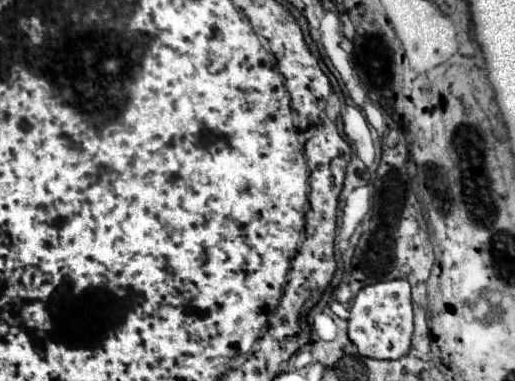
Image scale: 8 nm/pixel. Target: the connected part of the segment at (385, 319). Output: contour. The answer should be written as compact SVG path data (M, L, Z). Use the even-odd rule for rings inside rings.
M389 280L365 286L355 296L349 310L349 338L361 356L397 360L409 352L413 334L411 286L407 280Z

